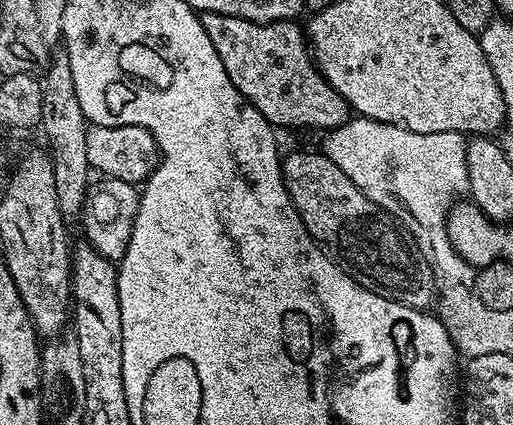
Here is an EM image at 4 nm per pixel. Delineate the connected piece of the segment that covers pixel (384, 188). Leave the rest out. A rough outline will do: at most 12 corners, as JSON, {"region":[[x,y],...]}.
{"region":[[379,130],[332,131],[343,174],[394,196],[448,284],[475,269],[449,245],[453,195],[469,182],[462,137]]}

